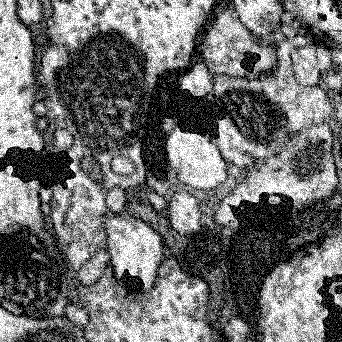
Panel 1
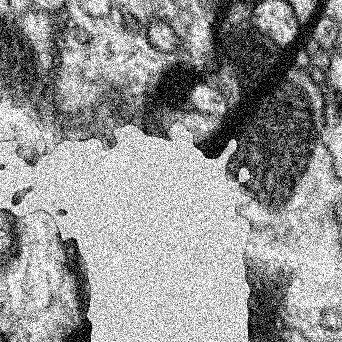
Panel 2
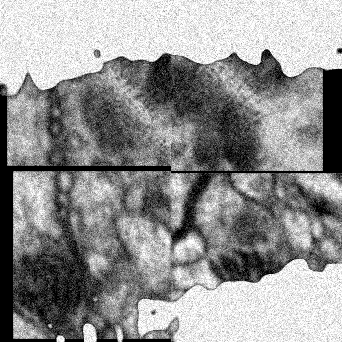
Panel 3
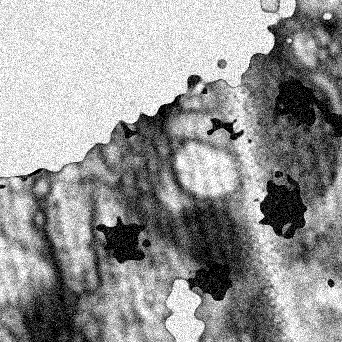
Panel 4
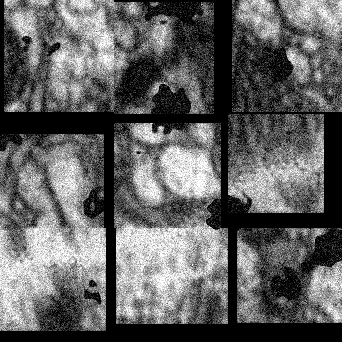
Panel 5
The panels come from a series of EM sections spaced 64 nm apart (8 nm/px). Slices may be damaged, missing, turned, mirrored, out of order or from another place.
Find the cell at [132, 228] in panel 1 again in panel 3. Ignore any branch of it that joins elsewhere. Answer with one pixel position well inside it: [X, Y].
[152, 244]

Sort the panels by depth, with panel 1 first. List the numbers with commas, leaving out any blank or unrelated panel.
1, 3, 4, 2, 5

